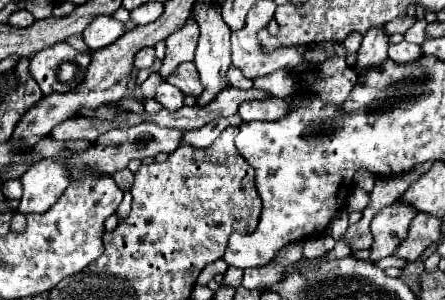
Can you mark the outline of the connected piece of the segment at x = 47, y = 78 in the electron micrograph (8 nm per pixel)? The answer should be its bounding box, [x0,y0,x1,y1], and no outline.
[29,42,89,94]

